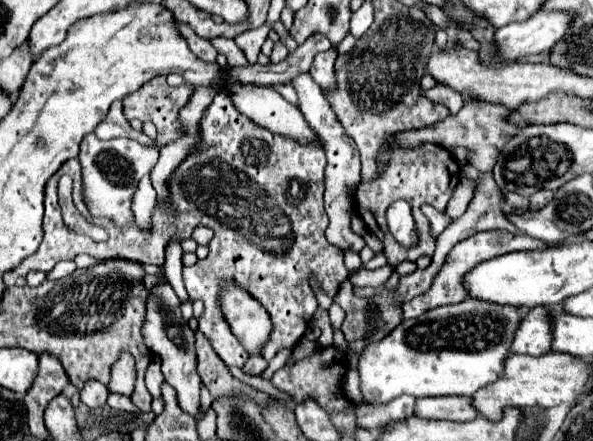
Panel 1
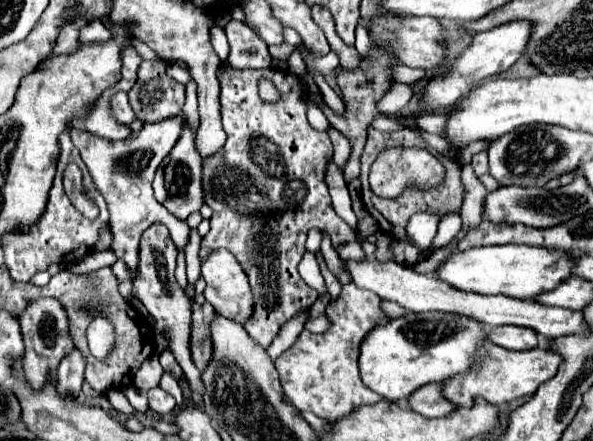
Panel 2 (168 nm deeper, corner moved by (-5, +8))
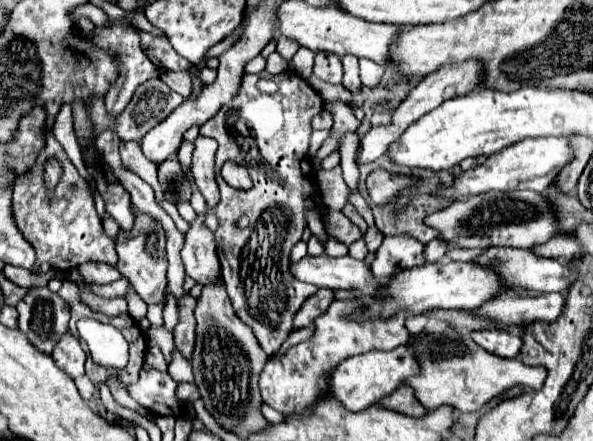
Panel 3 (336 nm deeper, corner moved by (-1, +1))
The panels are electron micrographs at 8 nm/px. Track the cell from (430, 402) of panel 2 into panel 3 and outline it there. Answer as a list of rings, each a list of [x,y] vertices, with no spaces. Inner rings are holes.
[[[400,385],[394,393],[390,393],[384,399],[380,399],[378,405],[386,407],[386,409],[394,409],[398,413],[406,413],[410,417],[426,415],[426,409],[418,403],[418,399],[414,397],[414,391],[408,385]]]

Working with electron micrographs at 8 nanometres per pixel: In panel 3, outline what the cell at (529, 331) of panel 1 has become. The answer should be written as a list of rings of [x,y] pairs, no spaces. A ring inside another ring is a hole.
[[[480,329],[480,331],[472,331],[470,337],[484,347],[486,351],[498,355],[498,357],[518,357],[520,347],[522,347],[522,339],[518,335],[512,335],[508,331],[500,331],[500,329]]]

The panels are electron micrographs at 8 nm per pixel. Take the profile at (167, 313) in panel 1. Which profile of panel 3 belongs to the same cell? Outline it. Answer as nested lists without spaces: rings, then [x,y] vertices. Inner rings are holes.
[[[132,209],[134,213],[134,227],[130,231],[118,231],[116,251],[120,255],[120,273],[130,281],[136,293],[146,303],[158,303],[166,291],[166,233],[162,225],[152,219],[150,215]]]

